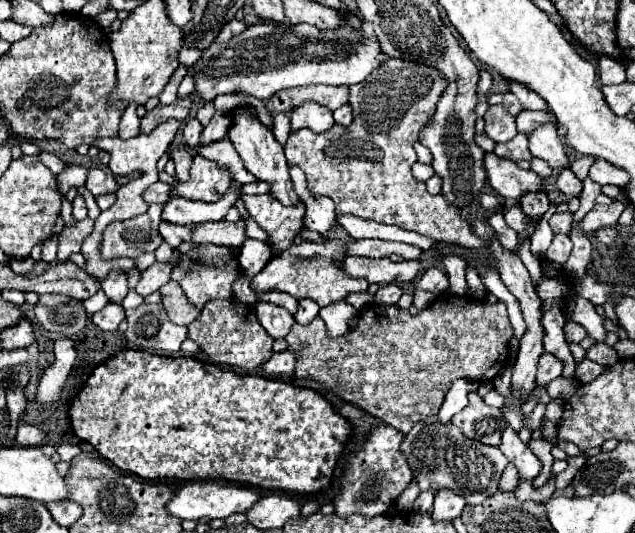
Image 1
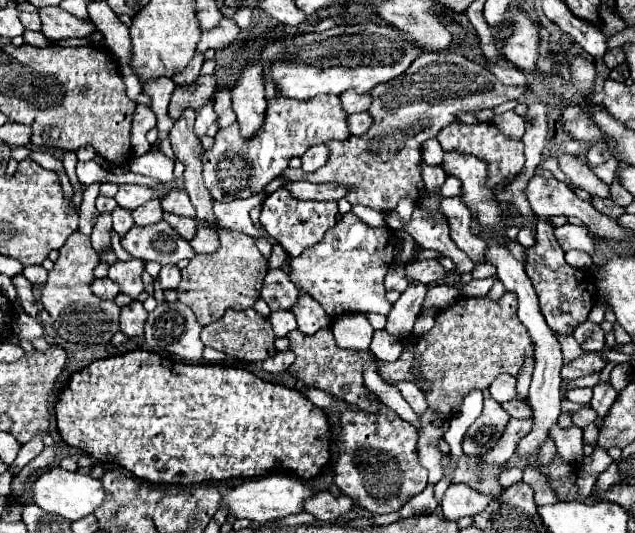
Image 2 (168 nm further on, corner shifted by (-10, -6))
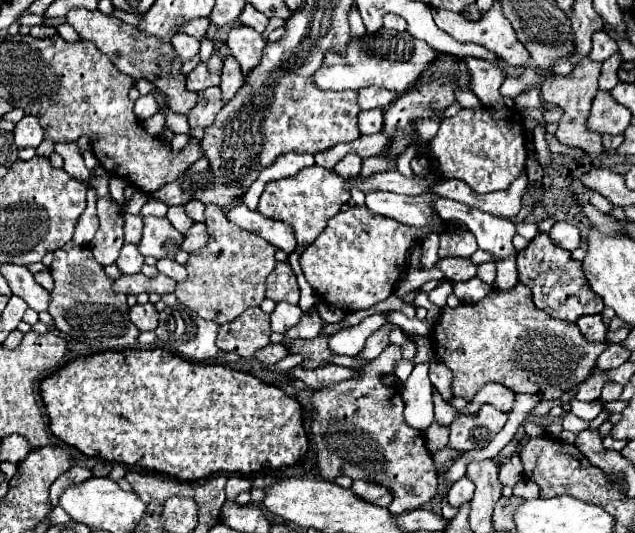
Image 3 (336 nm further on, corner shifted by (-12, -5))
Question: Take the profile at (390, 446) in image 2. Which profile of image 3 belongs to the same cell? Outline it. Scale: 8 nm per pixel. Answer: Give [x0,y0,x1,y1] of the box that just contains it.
[310,343,438,515]

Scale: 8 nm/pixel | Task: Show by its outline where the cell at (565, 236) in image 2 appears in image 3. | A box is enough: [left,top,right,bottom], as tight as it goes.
[548,221,580,251]

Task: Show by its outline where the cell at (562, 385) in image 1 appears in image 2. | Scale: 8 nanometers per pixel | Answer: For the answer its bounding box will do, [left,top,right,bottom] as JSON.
[566,388,592,404]

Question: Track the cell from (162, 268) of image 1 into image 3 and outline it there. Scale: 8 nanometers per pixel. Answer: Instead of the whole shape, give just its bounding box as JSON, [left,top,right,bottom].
[156,259,188,283]

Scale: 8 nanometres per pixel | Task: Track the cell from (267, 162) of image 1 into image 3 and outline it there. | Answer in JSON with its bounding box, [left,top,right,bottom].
[228,25,266,75]

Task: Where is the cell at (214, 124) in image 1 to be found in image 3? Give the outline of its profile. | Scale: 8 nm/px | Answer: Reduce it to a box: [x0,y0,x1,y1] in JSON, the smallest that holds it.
[220,57,244,101]

